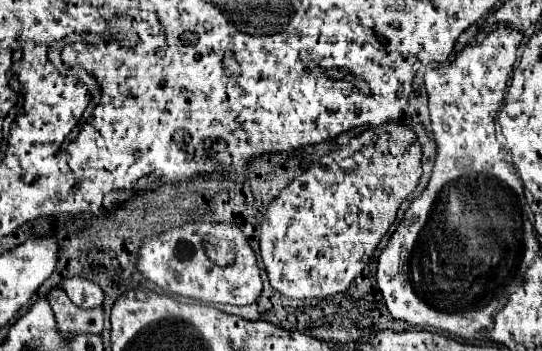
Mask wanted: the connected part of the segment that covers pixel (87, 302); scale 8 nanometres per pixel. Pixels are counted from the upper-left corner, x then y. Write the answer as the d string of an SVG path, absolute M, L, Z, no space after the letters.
M69 277L59 283L63 287L63 291L67 293L67 297L83 309L101 307L103 303L103 290L94 284L83 277Z

